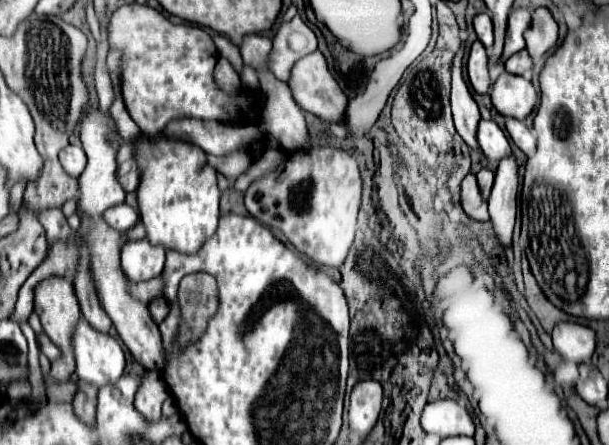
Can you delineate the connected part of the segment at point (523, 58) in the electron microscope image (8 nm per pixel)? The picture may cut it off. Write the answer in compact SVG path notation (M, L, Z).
M525 49L519 51L519 53L515 53L515 55L505 63L505 71L513 73L513 75L525 75L525 73L531 71L531 67L533 67L533 61L531 61L531 57L529 57L529 53L527 53Z

